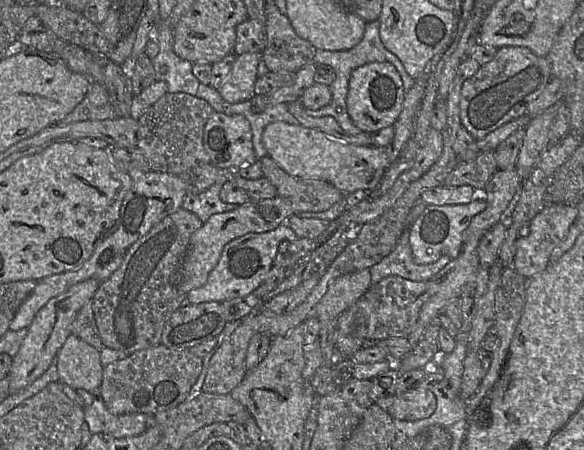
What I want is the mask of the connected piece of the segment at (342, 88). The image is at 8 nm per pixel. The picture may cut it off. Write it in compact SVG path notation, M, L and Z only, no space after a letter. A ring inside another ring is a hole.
M379 19L366 23L364 35L361 41L358 44L356 44L354 47L342 51L316 49L313 62L315 64L326 64L331 66L335 71L336 77L335 80L330 85L330 90L332 93L331 102L326 106L317 110L306 109L307 114L312 117L324 117L324 116L333 117L338 122L339 126L343 129L343 131L346 134L350 134L350 135L357 135L361 132L361 130L353 124L347 112L347 106L346 106L346 96L349 88L349 80L353 70L364 64L372 63L372 62L390 62L396 69L404 68L399 58L395 54L390 52L383 45L380 39ZM337 108L342 108L342 112L338 113L336 111Z

